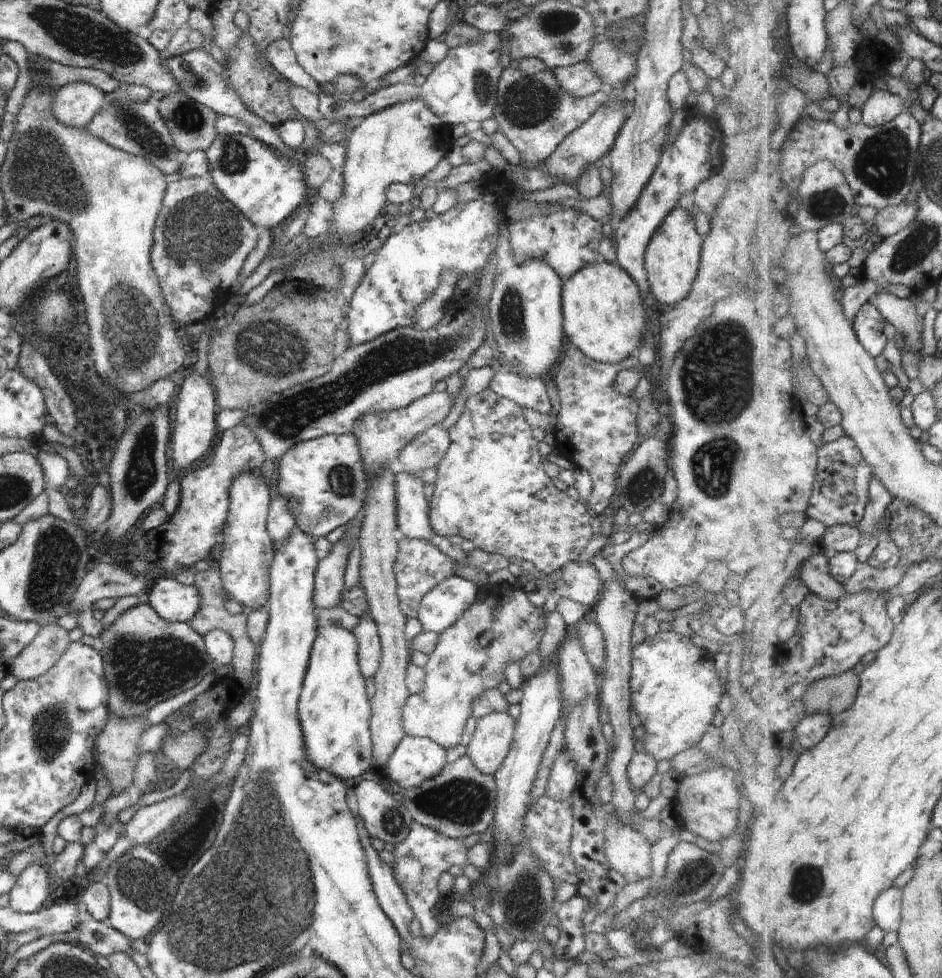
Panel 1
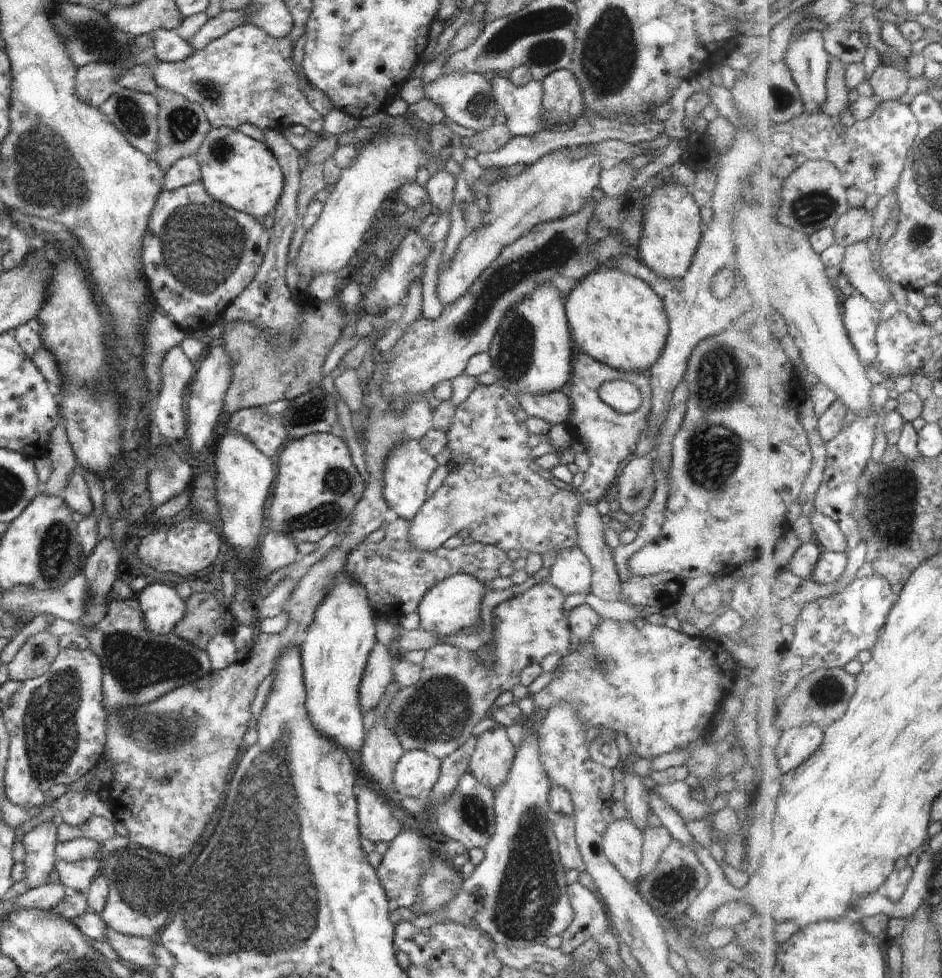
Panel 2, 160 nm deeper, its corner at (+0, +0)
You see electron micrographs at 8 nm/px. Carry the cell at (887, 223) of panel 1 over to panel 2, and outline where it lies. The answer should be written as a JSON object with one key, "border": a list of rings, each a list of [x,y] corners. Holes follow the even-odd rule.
{"border":[[[852,207],[834,228],[838,244],[844,248],[855,242],[865,241],[872,236],[874,229],[872,220],[874,214],[868,213],[864,207]]]}

